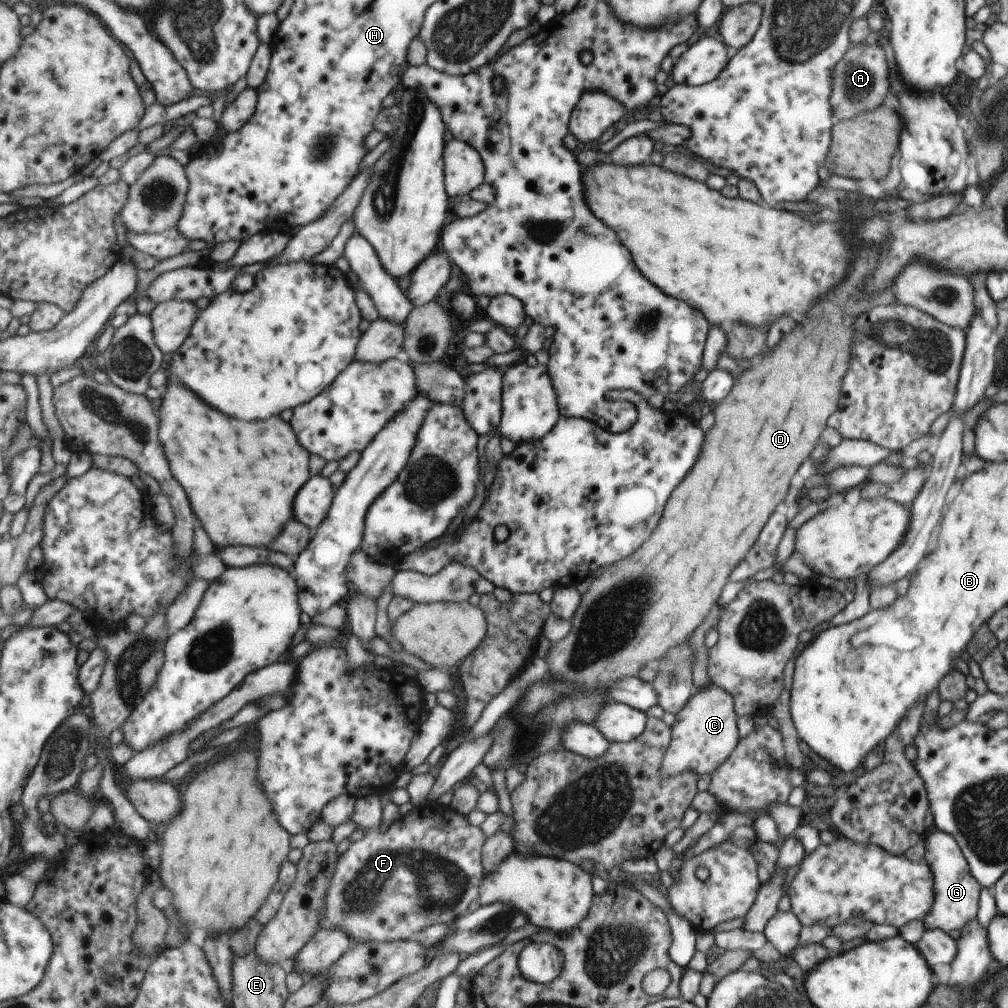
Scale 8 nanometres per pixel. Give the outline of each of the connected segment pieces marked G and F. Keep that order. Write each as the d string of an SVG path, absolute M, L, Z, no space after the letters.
M935 826L928 831L925 830L924 839L924 855L923 860L927 862L928 868L931 869L933 876L933 904L928 914L924 916L922 924L925 929L939 929L944 933L955 935L960 931L960 928L971 919L975 919L978 907L978 892L980 891L980 884L971 876L967 861L963 858L962 852L959 850L955 839L946 832L937 829Z
M367 795L357 798L356 811L352 819L358 824L358 829L365 828L366 832L360 841L354 842L346 853L343 853L340 858L340 863L337 865L337 872L334 874L331 886L329 887L326 898L326 909L322 926L325 928L343 927L352 934L352 940L355 942L364 943L365 941L377 941L378 943L388 943L391 941L413 940L415 934L423 931L429 924L444 924L458 917L467 910L467 906L478 898L478 891L482 889L483 883L483 844L486 838L478 826L471 826L466 817L455 812L447 805L440 805L433 802L423 802L420 805L414 806L409 812L388 826L388 829L381 833L381 816L383 816L383 804L380 795Z

